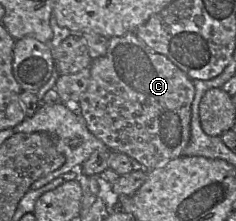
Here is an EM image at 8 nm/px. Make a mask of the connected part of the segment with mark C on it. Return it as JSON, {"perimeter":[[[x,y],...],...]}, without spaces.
{"perimeter":[[[135,32],[109,38],[106,53],[94,59],[89,69],[90,82],[79,99],[80,114],[88,130],[109,150],[126,154],[147,171],[182,155],[190,139],[191,103],[194,98],[194,86],[186,73],[164,55],[150,49]]]}

